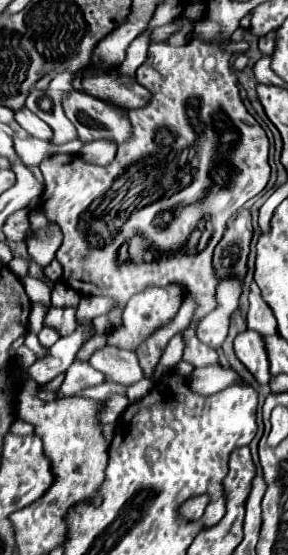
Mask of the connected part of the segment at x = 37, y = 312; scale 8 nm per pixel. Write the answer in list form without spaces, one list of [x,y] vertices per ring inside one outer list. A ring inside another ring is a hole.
[[[33,303],[29,320],[28,320],[28,331],[38,334],[44,326],[44,318],[46,316],[47,309],[41,303]]]

